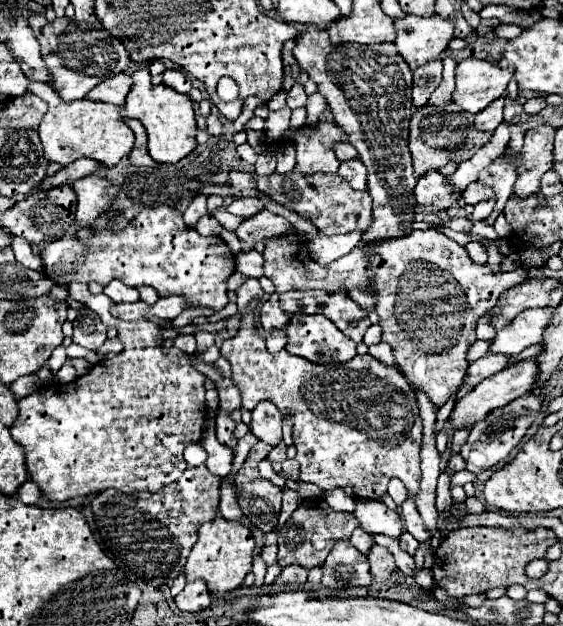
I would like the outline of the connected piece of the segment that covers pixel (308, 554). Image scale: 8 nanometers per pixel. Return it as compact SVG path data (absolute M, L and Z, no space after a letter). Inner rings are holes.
M323 499L303 501L299 509L289 517L285 527L277 531L279 535L279 565L301 565L303 569L313 569L323 565L325 557L333 549L335 541L349 541L353 529L357 529L357 519L351 513L333 511Z

